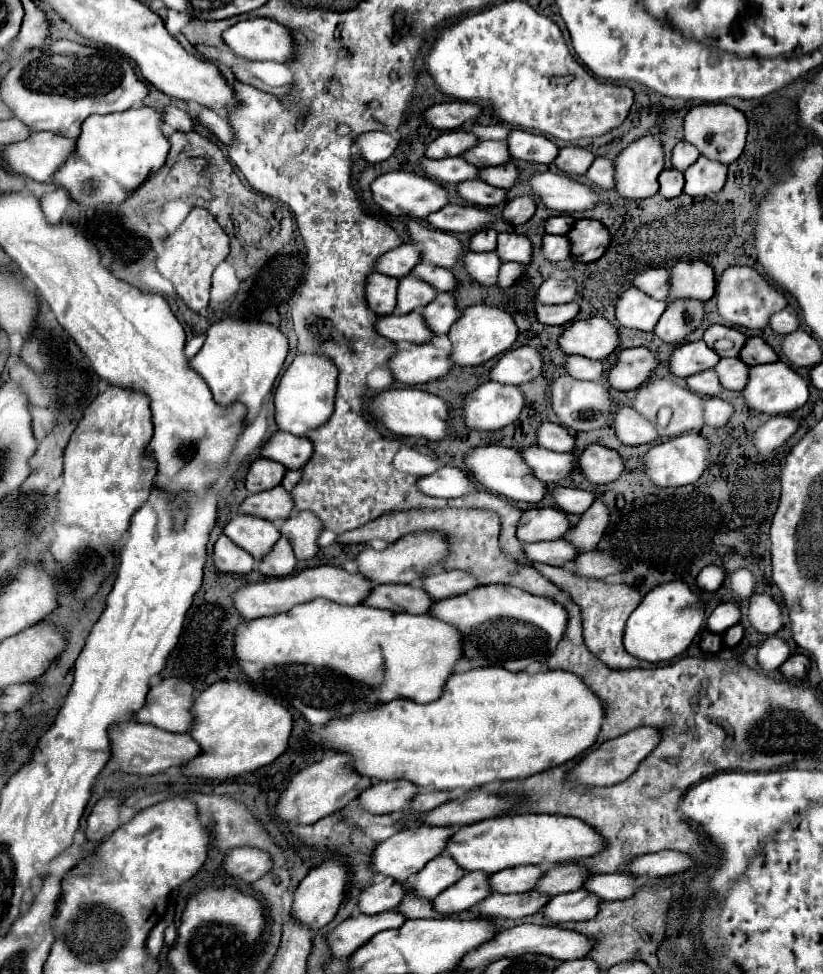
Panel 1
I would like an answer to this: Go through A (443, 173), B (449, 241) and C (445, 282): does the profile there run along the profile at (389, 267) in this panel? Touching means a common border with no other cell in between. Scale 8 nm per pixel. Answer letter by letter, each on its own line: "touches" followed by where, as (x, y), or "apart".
A: apart
B: touches (420, 250)
C: touches (416, 266)

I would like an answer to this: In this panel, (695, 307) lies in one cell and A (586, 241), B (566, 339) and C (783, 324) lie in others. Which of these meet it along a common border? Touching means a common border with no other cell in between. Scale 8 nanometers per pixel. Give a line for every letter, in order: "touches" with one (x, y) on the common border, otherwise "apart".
A: apart
B: apart
C: apart

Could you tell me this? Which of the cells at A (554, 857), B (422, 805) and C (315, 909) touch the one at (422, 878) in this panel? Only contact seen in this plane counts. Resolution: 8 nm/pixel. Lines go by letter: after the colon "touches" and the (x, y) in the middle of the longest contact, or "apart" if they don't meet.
A: touches (455, 861)
B: apart
C: apart

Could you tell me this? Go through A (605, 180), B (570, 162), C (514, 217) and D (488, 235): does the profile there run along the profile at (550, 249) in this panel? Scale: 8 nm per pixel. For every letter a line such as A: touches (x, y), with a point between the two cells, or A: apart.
A: apart
B: apart
C: apart
D: apart

